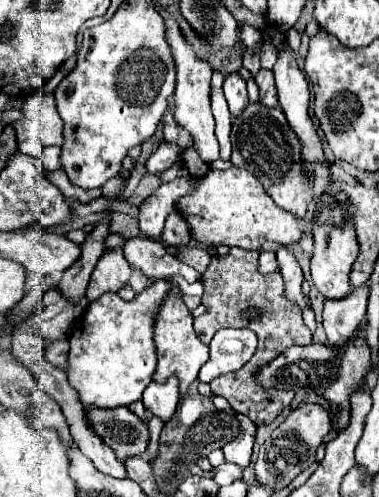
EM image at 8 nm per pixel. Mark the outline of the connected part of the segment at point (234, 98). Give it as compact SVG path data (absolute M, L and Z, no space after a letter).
M232 73L224 79L224 97L228 101L228 109L232 119L236 119L250 103L248 91L246 91L246 81L240 79L238 73Z

